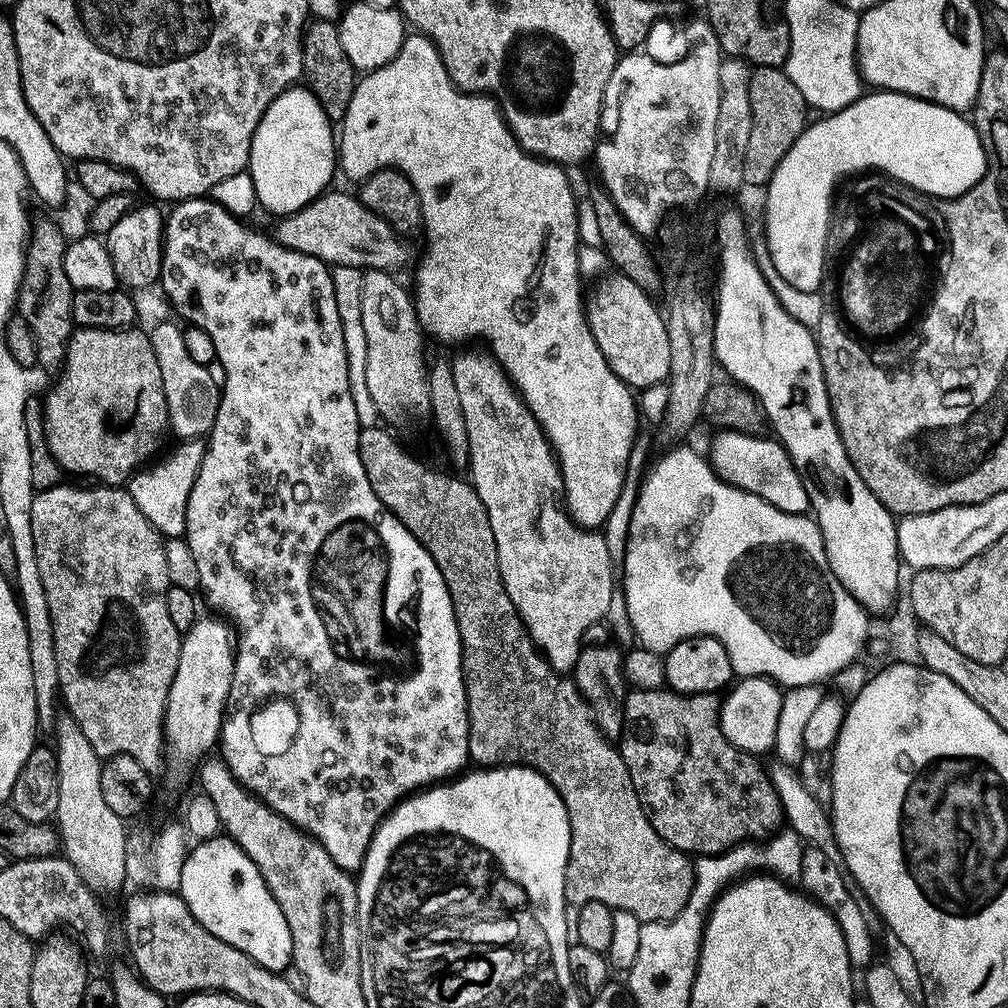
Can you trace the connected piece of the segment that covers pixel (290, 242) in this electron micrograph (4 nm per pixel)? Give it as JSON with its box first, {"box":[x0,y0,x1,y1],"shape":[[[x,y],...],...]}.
{"box":[274,190,404,274],"shape":[[[329,190],[300,212],[283,217],[274,231],[276,243],[292,252],[318,258],[329,266],[400,274],[404,268],[402,237],[355,195],[336,191]]]}

